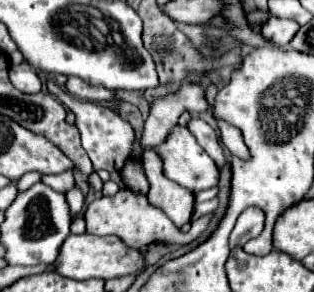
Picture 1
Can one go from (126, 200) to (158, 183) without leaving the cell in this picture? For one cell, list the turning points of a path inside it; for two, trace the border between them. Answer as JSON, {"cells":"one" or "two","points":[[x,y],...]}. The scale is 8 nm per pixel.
{"cells":"two","points":[[146,195],[152,206],[158,207],[180,228]]}

